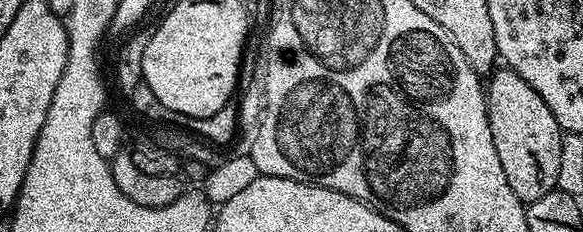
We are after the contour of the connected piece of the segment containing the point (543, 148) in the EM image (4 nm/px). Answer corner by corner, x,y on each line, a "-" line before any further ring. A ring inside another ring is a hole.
497,68
487,78
485,107
491,124
491,140
495,140
495,152
499,152
499,164
503,164
511,192
528,204
556,190
563,131
555,116
551,116
551,108
543,104
543,96
523,76
508,68

